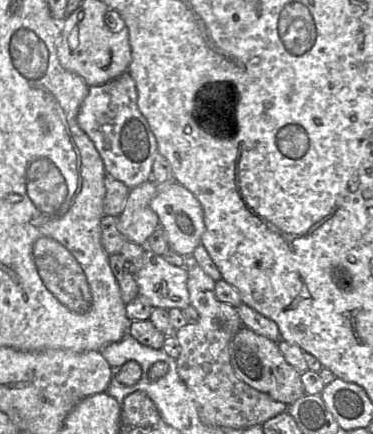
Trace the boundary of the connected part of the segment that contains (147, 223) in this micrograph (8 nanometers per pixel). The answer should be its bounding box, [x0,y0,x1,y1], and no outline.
[117,180,160,245]

